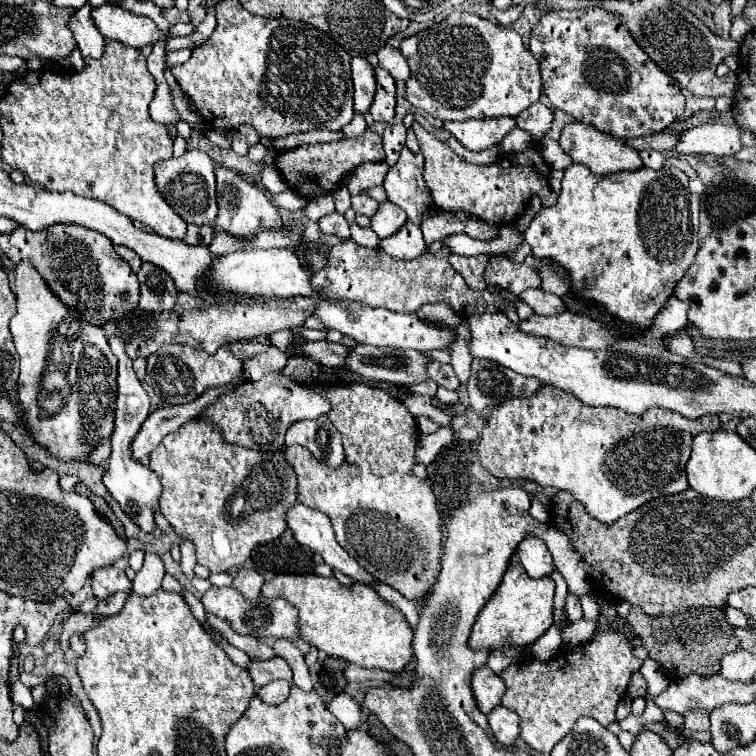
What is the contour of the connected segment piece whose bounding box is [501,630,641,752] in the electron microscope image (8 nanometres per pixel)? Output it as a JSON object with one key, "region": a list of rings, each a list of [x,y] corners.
{"region":[[[601,630],[579,646],[569,646],[549,662],[527,660],[527,666],[503,670],[507,692],[501,700],[521,718],[521,738],[537,752],[551,752],[553,746],[573,728],[577,718],[591,716],[603,726],[615,722],[615,708],[623,698],[631,674],[641,668],[629,638],[621,630]]]}

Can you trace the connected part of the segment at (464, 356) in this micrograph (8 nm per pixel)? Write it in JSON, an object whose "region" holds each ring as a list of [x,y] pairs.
{"region":[[[462,322],[457,327],[458,338],[451,348],[451,366],[461,382],[461,386],[467,386],[469,376],[471,376],[471,354],[467,350],[469,338],[469,326]]]}

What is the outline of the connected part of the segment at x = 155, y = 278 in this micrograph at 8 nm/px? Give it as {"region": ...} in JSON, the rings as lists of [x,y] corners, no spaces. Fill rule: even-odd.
{"region":[[[143,262],[141,270],[137,272],[137,278],[141,282],[139,310],[163,312],[175,306],[177,288],[167,272],[161,272],[157,266],[151,266],[149,262]]]}

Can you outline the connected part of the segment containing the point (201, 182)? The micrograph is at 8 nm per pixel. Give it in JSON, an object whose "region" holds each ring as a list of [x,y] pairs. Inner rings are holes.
{"region":[[[187,150],[179,158],[169,158],[165,162],[157,162],[155,180],[157,190],[165,196],[165,202],[181,214],[183,220],[191,224],[211,224],[217,216],[217,198],[215,198],[215,174],[213,160],[201,150]]]}

